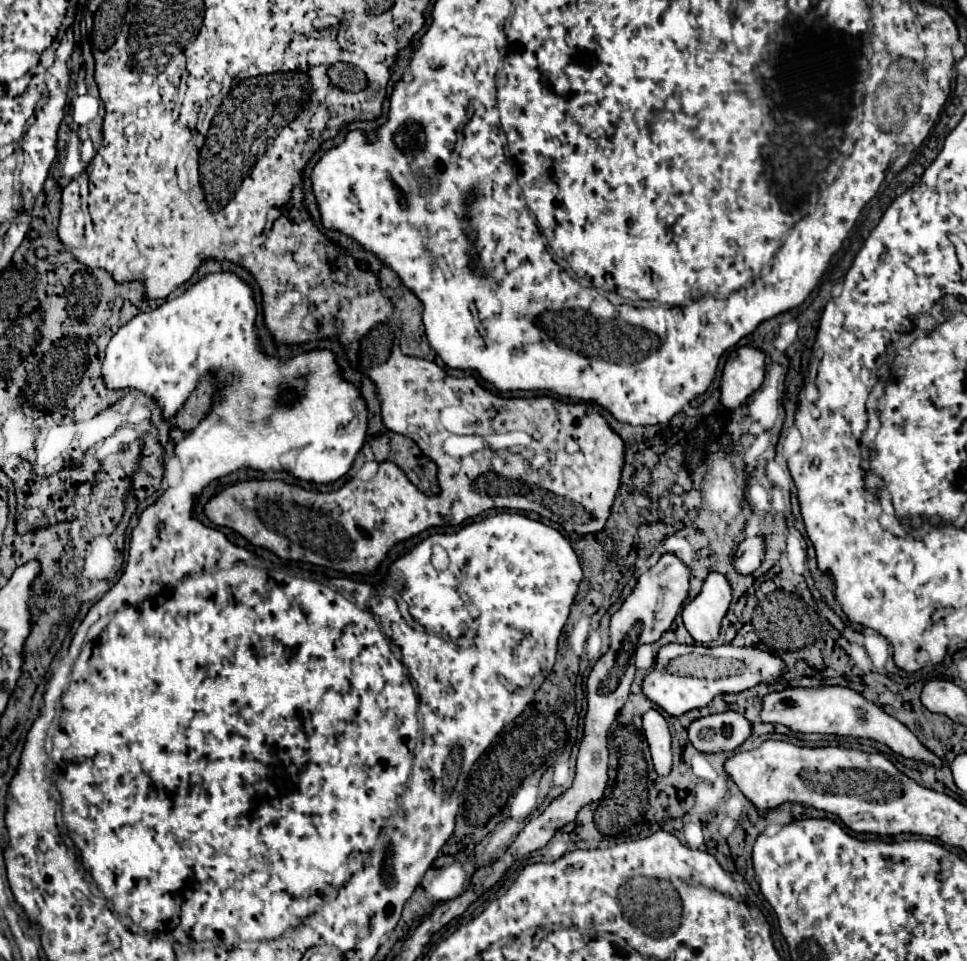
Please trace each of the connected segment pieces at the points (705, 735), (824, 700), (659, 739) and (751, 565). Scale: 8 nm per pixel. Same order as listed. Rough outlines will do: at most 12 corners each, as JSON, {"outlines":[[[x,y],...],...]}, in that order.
{"outlines":[[[734,711],[696,719],[688,739],[698,751],[738,749],[752,723]],[[846,687],[764,699],[760,723],[882,741],[942,767],[906,725]],[[646,711],[650,755],[658,775],[672,767],[672,743],[660,711]],[[746,537],[736,551],[736,571],[756,571],[764,559],[766,539]]]}

